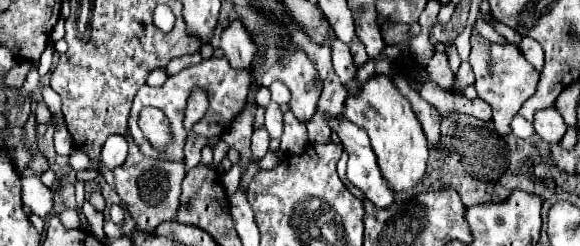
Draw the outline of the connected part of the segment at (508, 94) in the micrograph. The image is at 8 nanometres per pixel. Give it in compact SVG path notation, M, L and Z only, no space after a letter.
M471 34L471 66L475 72L475 88L477 96L491 104L493 108L493 124L499 134L511 134L511 118L519 112L521 104L535 92L539 82L539 72L523 58L521 50L511 42L491 42L479 34Z

